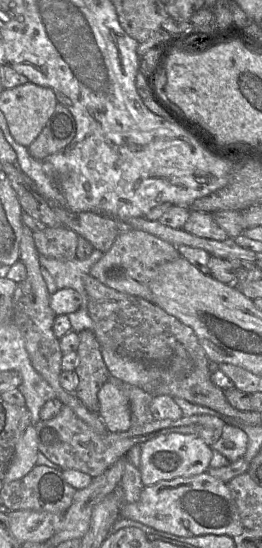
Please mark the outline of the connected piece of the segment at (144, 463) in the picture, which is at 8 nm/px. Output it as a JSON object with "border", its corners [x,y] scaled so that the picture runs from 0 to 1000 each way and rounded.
{"border":[[[649,790],[592,797],[538,812],[531,859],[550,887],[676,870],[729,870],[790,861],[809,838],[809,818],[771,801],[687,790]]]}

